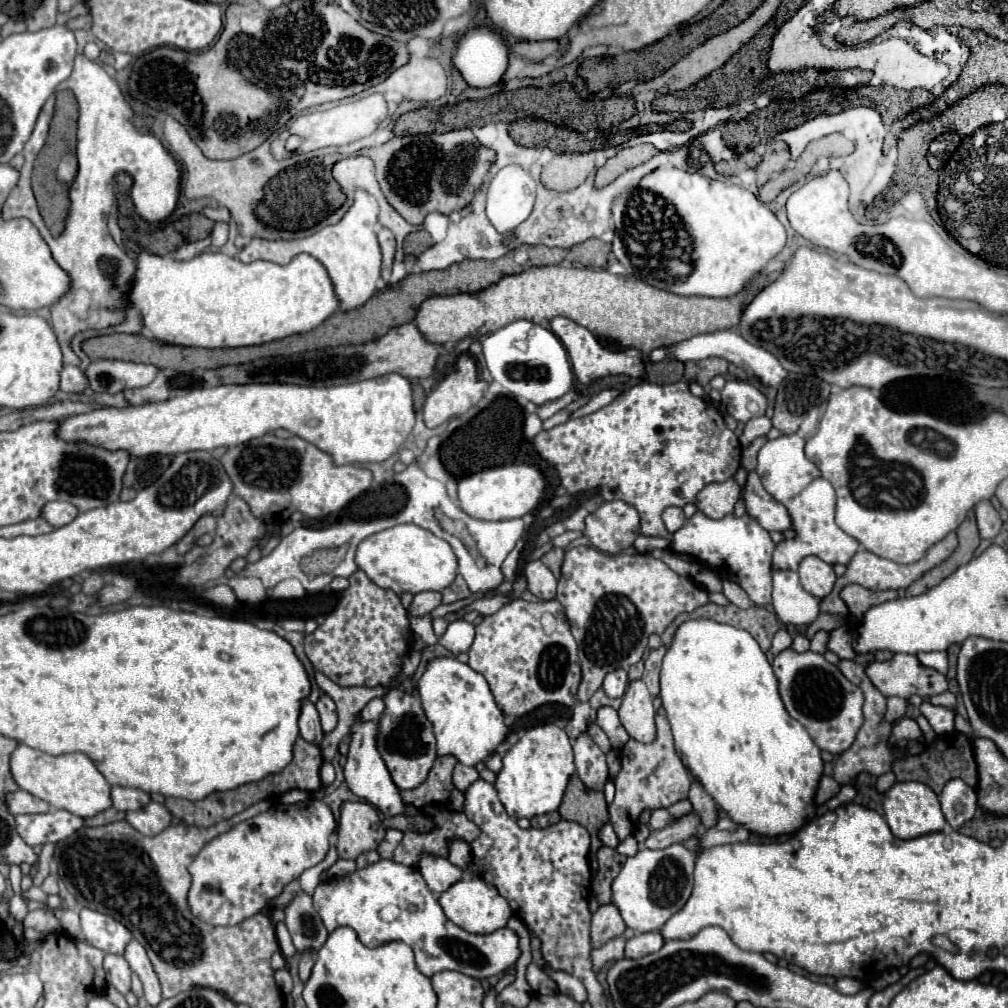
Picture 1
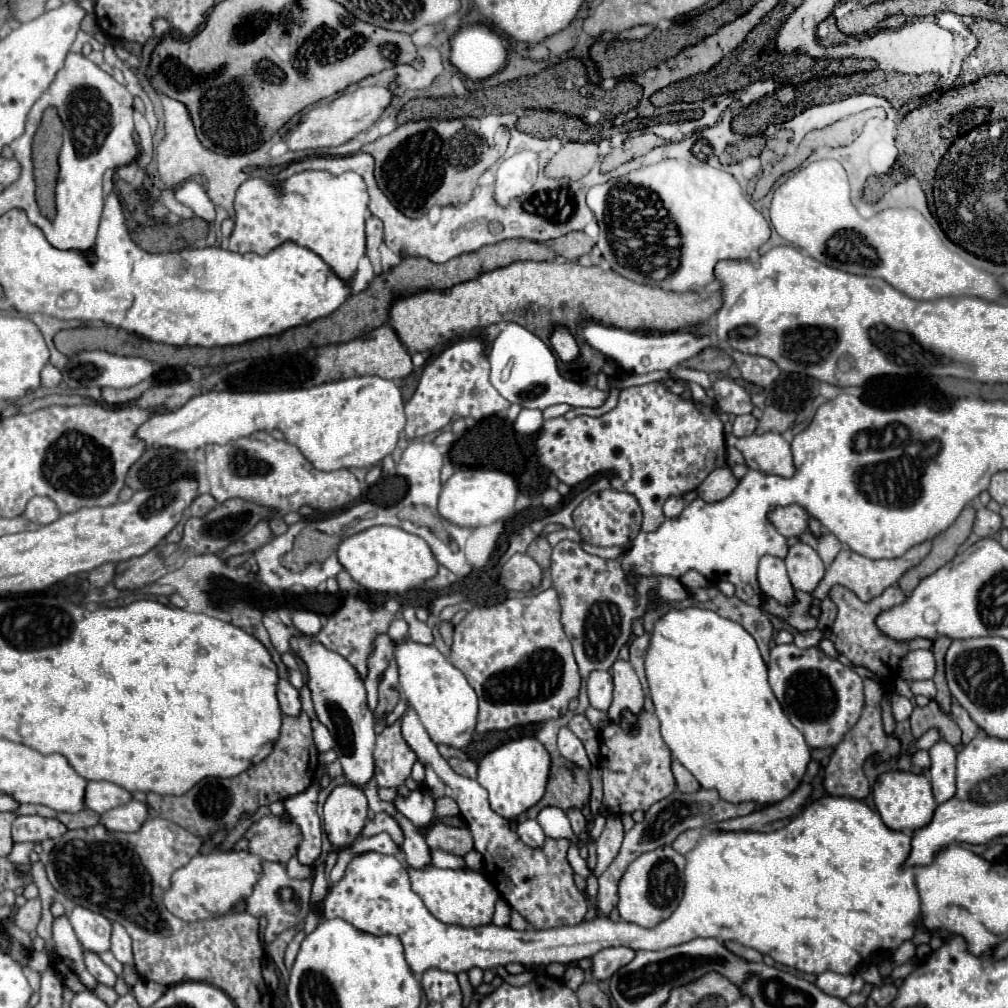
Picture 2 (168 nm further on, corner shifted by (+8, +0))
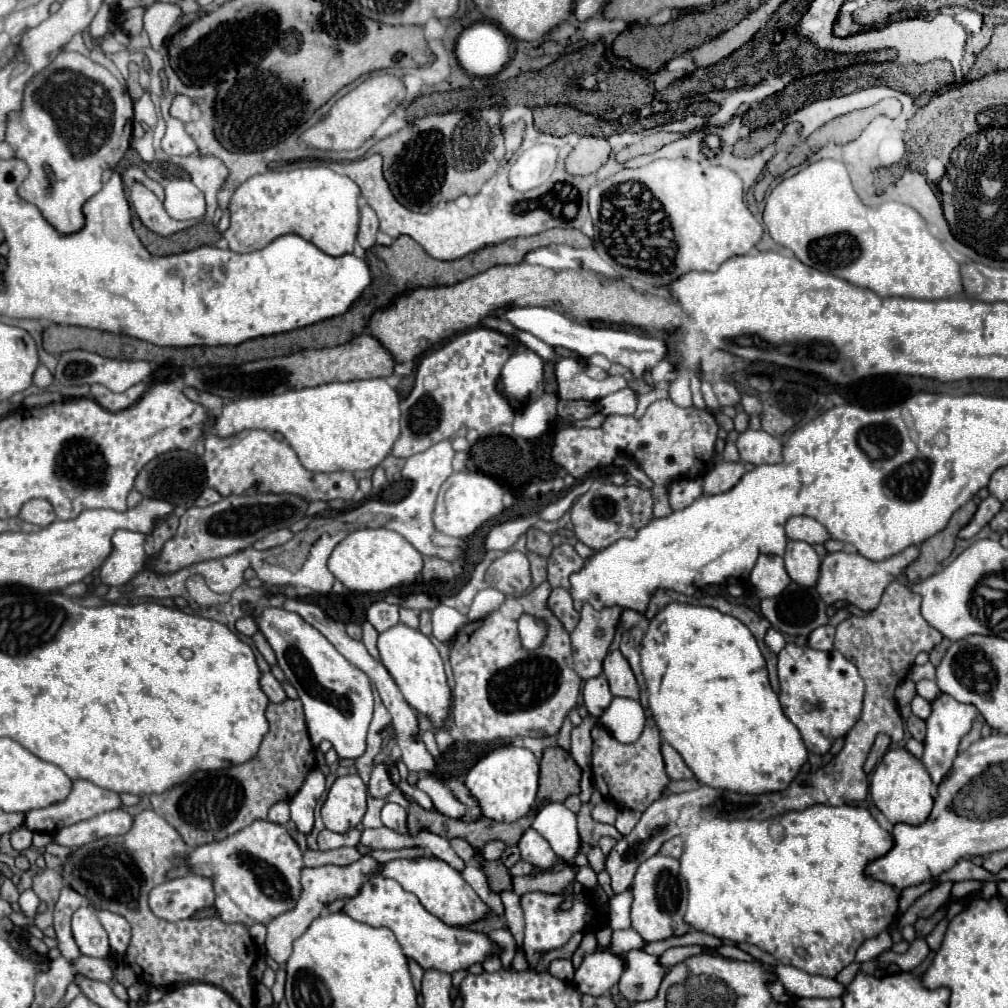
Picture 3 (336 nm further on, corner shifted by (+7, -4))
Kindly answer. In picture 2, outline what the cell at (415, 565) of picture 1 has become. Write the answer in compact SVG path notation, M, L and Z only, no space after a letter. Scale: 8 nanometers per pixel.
M389 525L369 527L347 537L337 549L337 559L355 583L367 591L379 593L405 593L437 573L437 561L429 545L421 537Z

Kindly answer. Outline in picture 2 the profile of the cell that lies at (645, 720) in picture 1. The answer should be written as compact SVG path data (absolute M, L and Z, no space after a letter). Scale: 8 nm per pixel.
M617 659L611 667L611 671L613 671L611 675L613 675L615 691L613 691L613 703L611 703L607 713L609 713L609 719L613 723L619 723L623 709L629 709L633 713L641 713L643 689L641 689L641 683L637 679L637 673L629 661Z

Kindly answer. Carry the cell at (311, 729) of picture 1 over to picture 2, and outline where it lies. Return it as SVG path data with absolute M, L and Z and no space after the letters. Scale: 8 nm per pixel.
M279 679L277 683L277 701L285 715L299 715L301 711L299 691L287 679Z

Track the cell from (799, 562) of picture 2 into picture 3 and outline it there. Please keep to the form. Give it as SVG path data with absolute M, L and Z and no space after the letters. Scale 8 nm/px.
M788 541L784 563L794 583L802 587L814 587L820 575L820 557L812 545L804 541Z

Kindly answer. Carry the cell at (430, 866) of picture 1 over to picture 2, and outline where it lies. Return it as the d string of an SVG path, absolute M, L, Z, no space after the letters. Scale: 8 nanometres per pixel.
M395 813L393 815L397 825L401 827L403 835L405 835L405 841L401 845L401 851L405 851L405 859L411 867L415 869L421 869L421 867L427 867L431 863L431 855L429 855L429 845L425 843L425 837L417 831L417 827L413 827L413 823L401 815L401 813Z

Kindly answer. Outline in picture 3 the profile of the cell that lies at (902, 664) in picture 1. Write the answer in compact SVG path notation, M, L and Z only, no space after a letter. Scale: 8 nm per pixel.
M926 679L916 683L916 691L918 691L918 695L920 695L920 697L924 697L924 699L928 699L928 701L938 699L938 697L940 697L940 693L942 693L934 681L926 681Z

